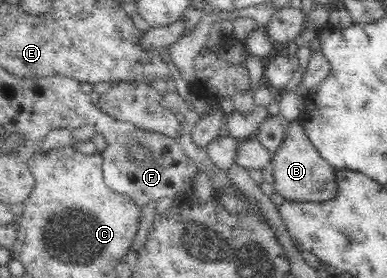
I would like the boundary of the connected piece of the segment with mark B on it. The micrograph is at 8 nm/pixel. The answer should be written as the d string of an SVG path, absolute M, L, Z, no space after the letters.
M298 120L289 122L284 140L279 149L272 154L271 165L274 175L274 193L279 193L287 201L322 202L330 200L336 194L335 172L339 169L331 167L320 155L315 146L309 141L305 130Z

